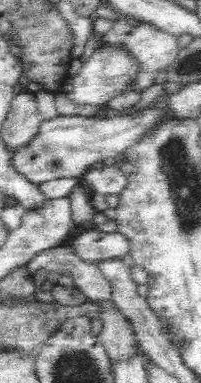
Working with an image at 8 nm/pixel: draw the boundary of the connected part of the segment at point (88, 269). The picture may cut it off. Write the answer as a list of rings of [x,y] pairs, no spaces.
[[[56,246],[42,250],[28,262],[30,273],[36,270],[70,276],[73,286],[80,289],[88,300],[110,300],[111,284],[98,264],[82,260],[72,246]]]

